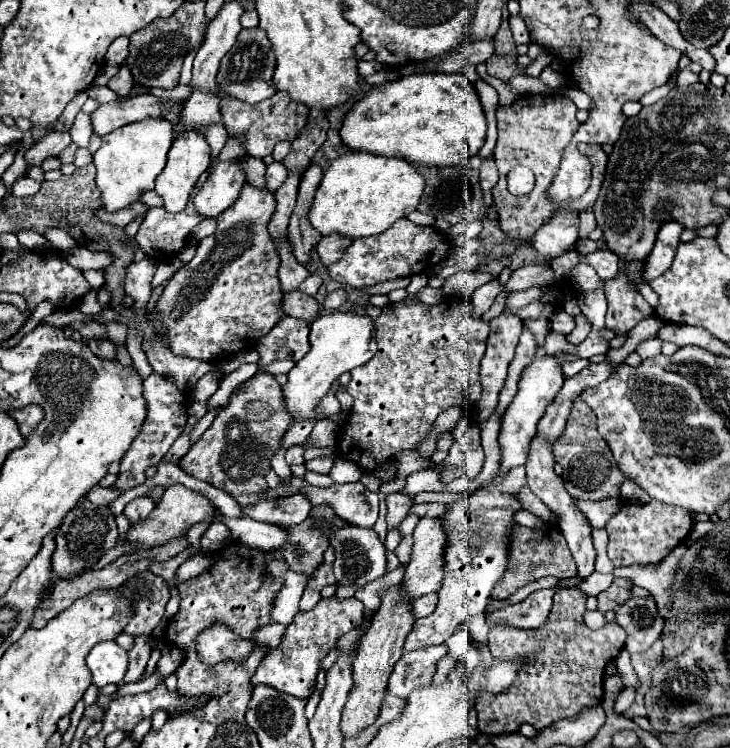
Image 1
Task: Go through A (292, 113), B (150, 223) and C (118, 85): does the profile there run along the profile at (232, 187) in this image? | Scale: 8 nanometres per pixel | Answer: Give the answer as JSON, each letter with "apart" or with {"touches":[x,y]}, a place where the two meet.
{"A":{"touches":[240,142]},"B":{"touches":[194,204]},"C":"apart"}

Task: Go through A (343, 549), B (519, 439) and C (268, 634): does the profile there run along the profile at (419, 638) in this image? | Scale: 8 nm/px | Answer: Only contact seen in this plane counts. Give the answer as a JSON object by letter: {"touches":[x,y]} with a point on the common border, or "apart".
{"A":"apart","B":{"touches":[502,477]},"C":"apart"}

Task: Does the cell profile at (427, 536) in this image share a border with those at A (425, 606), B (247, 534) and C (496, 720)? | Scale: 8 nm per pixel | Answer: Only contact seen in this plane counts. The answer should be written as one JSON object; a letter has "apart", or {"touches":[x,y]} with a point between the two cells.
{"A":{"touches":[423,595]},"B":"apart","C":"apart"}

